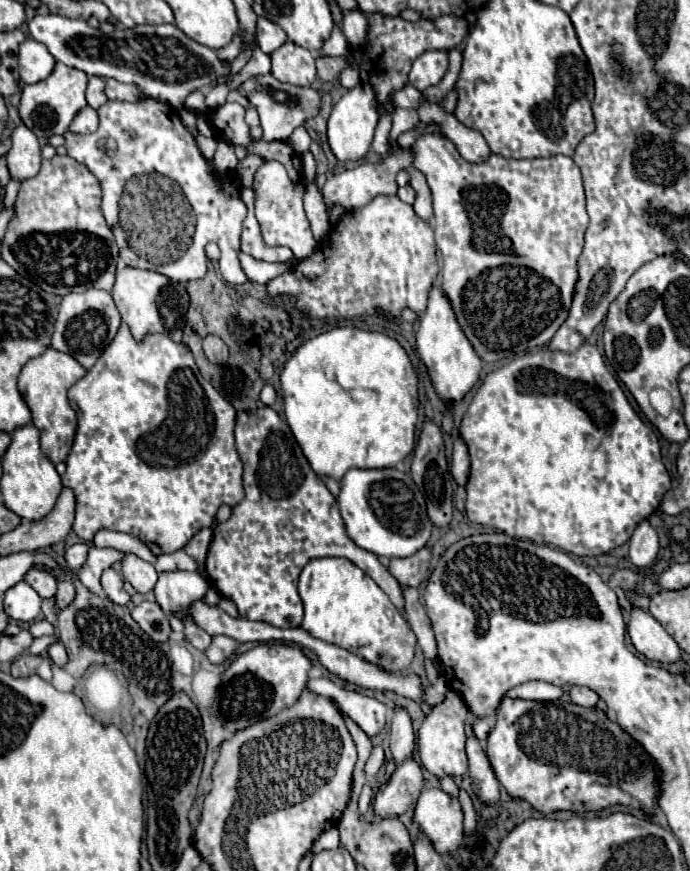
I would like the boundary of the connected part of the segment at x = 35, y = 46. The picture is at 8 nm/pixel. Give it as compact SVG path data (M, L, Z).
M25 39L19 47L19 75L21 81L31 85L47 79L55 67L53 55L43 43L35 39Z

